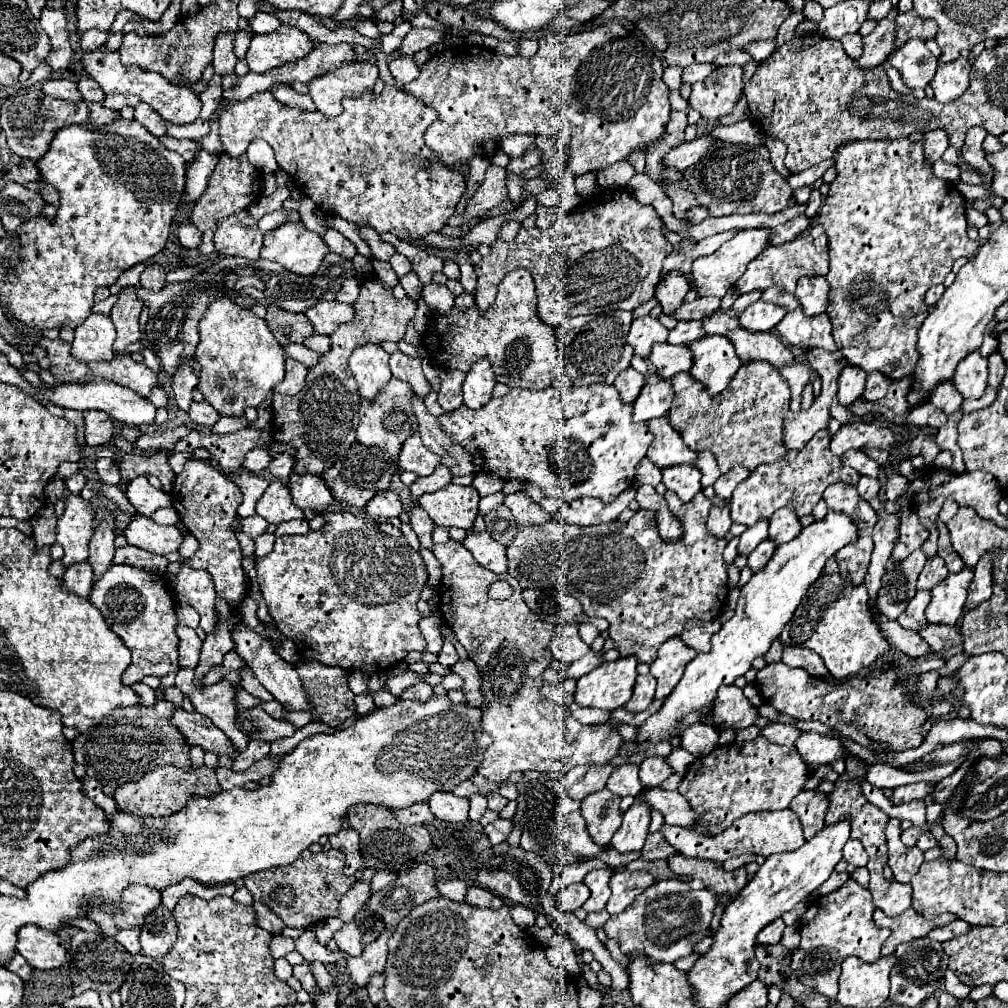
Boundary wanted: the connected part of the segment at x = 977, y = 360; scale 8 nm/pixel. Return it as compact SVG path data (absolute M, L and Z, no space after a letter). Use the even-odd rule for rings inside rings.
M971 352L955 368L953 384L965 398L981 398L987 386L987 360L979 352Z

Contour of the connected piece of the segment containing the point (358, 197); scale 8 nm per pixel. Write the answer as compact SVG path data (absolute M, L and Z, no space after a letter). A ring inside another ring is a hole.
M385 86L381 94L371 90L363 96L347 96L343 108L343 114L329 118L321 112L285 106L273 92L259 92L229 106L219 116L219 136L225 154L233 158L245 154L251 140L265 140L275 150L277 164L285 168L293 188L311 198L325 214L341 216L359 226L367 224L379 234L391 232L401 240L419 240L429 232L439 232L455 214L455 206L465 192L465 180L461 172L445 168L423 142L423 132L437 120L437 112L395 86Z

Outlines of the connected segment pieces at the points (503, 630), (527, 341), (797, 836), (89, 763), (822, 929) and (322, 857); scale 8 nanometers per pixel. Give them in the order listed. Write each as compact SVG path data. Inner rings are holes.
M449 540L445 544L433 546L435 558L441 562L443 568L443 580L437 588L439 604L443 620L449 624L449 628L457 634L457 640L467 650L469 658L477 664L481 674L481 686L483 686L483 698L485 706L481 708L481 728L493 738L493 744L483 752L483 760L477 768L477 774L485 776L491 782L503 782L509 778L511 772L521 770L537 770L537 772L557 772L567 774L571 768L581 764L609 764L615 756L619 756L621 750L621 736L617 730L613 730L609 724L593 724L585 726L569 716L569 710L565 706L559 706L555 702L549 702L539 696L541 686L541 672L547 668L547 664L553 660L549 642L555 632L555 626L549 622L541 622L523 602L521 598L521 586L511 574L495 574L483 566L479 566L471 552L455 542ZM495 580L505 580L513 588L513 596L507 600L491 600L487 596L487 586Z
M517 268L499 284L497 298L483 316L477 312L477 306L469 308L467 312L457 312L453 308L445 316L435 316L435 320L431 316L423 334L423 344L435 364L443 368L469 372L479 358L489 358L497 382L509 384L511 388L543 390L563 368L559 366L555 334L537 318L535 304L537 296L533 276L525 268Z
M789 808L779 810L779 812L745 814L745 816L737 818L725 832L721 832L717 836L699 836L691 828L679 828L679 826L671 826L671 824L663 824L659 828L659 832L681 854L693 856L693 858L705 858L705 860L713 860L713 862L723 862L723 860L729 860L729 858L741 856L741 854L771 856L771 854L779 854L779 852L791 852L805 844L801 824L799 824L795 812L791 812Z
M167 700L157 702L155 706L129 706L113 710L105 720L87 732L79 734L73 740L75 762L83 764L89 778L95 778L101 784L121 786L135 782L145 772L151 772L155 766L173 764L177 768L191 770L189 762L189 744L183 740L177 728L169 724L173 704Z
M849 878L839 890L819 898L817 904L813 904L805 912L799 928L801 948L809 950L809 948L825 946L825 948L835 948L841 958L857 956L865 962L875 962L881 956L879 950L883 942L889 938L889 930L875 926L873 912L875 912L875 904L871 902L871 892L861 888L859 884L855 884L855 880Z
M303 850L301 856L291 866L269 868L245 876L245 888L251 892L253 900L265 904L271 912L275 912L285 922L285 926L311 928L317 922L335 916L339 900L357 882L355 876L345 876L343 868L345 856L339 850L327 850L319 854Z

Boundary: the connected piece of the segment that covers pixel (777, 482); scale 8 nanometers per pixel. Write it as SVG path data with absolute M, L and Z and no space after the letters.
M819 430L805 448L789 450L783 460L755 468L731 496L731 520L735 524L753 526L757 520L771 518L771 514L779 508L791 508L797 516L809 516L827 486L835 482L856 485L860 475L851 467L842 468L841 460L829 450L829 440L829 432Z

